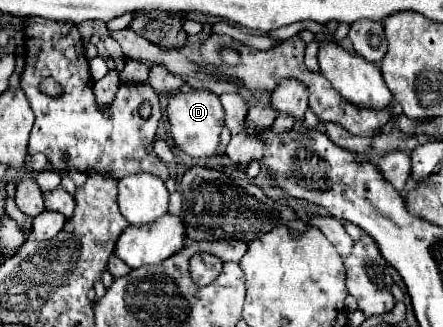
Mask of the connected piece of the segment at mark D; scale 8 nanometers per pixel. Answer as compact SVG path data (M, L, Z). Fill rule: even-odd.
M192 88L188 92L178 92L168 96L168 122L170 136L176 146L192 158L214 158L216 146L220 144L220 128L224 126L224 110L220 98L210 90Z

